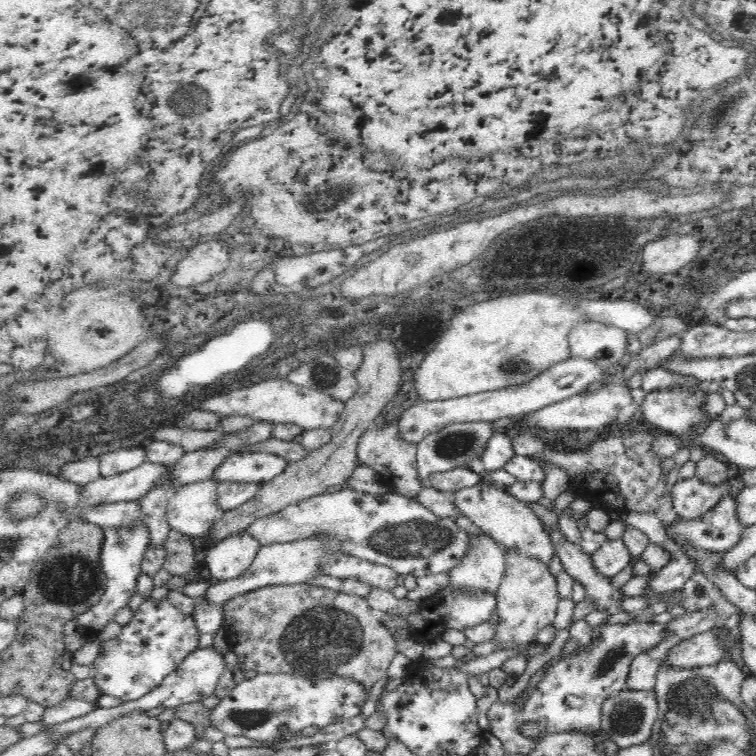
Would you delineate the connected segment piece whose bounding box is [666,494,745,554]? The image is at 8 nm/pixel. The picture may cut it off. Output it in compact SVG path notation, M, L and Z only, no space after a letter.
M728 494L706 514L674 520L666 528L667 536L676 543L690 542L694 549L721 554L740 542L744 530L738 519L736 501Z

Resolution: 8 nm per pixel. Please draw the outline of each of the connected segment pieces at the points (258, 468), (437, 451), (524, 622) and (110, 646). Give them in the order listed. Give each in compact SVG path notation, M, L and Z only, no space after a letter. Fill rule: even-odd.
M266 451L234 453L216 468L211 479L263 484L284 472L288 464L286 459Z
M463 422L448 425L446 428L426 435L424 440L417 444L417 471L418 478L427 483L431 474L452 470L456 467L470 469L469 462L480 458L486 448L488 439L495 432L491 422Z
M499 544L505 552L505 571L498 589L497 598L498 624L492 640L477 644L472 650L479 656L488 656L506 643L510 645L536 644L536 633L541 628L553 624L558 601L561 599L556 589L556 577L544 561L506 549Z
M167 598L142 601L118 637L101 644L99 655L90 665L93 680L99 686L101 695L116 696L124 702L140 700L198 648L199 638L200 631L193 615L184 614Z

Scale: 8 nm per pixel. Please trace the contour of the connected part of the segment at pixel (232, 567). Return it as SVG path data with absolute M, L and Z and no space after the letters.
M246 529L224 537L224 540L218 541L214 548L210 548L206 554L204 563L206 576L217 582L227 581L244 574L258 555L261 546L262 544L256 537L246 533Z

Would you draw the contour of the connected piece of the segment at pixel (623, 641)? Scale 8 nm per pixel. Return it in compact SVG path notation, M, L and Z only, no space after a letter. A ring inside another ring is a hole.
M646 621L636 623L617 623L593 627L589 647L579 645L576 655L553 658L537 688L530 693L526 704L520 708L515 704L498 701L487 712L490 730L495 738L502 742L505 754L530 755L536 744L547 735L570 732L597 735L601 729L602 706L611 695L626 689L631 662L637 654L651 649L665 639L666 624ZM527 723L536 723L540 734L528 738L521 734L521 727Z

